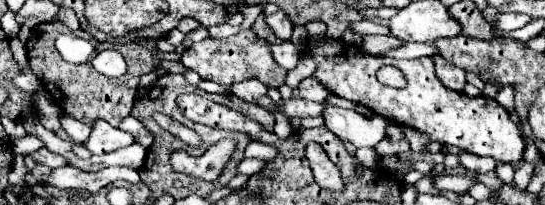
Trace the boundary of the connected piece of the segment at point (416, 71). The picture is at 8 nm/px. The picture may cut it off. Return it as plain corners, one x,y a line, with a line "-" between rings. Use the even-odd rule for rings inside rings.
314,43
308,45
310,55
316,61
316,73
314,77
328,87
338,97
350,99
354,103
360,103
368,107
372,113
390,119
394,123
402,123
406,127
414,127
422,133
426,133
432,141
446,143
460,147
464,151
470,151
474,155
492,157
498,163
510,163
518,165
522,161
526,141
520,137
518,125
510,119
510,113
498,105
496,99
490,97
468,97
464,93
446,89
440,79
434,73
434,61
430,57
420,57
412,61
398,61
388,57
364,57
358,53
354,45
348,43
-
382,65
394,65
400,67
406,75
406,89
400,97
400,89
382,85
376,79
376,73

